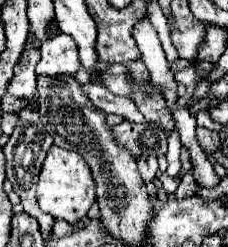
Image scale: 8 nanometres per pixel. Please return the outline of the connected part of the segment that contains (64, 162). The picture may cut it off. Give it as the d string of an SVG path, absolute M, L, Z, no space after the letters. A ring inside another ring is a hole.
M53 145L43 161L43 169L39 175L37 201L39 201L41 211L53 215L55 219L65 219L65 221L75 223L81 217L85 217L89 207L95 201L95 181L91 177L91 169L87 161L79 153Z

